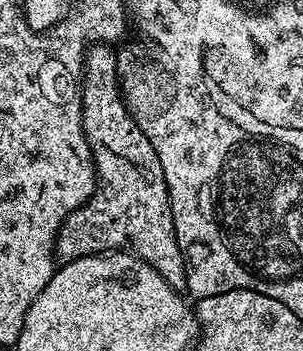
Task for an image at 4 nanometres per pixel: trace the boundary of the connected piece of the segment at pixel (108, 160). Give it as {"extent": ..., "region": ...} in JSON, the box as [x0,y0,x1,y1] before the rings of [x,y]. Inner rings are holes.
{"extent":[56,43,186,290],"region":[[[96,43],[89,48],[84,58],[84,72],[82,74],[82,108],[84,110],[84,134],[88,140],[89,147],[92,148],[92,161],[96,165],[96,175],[98,184],[92,198],[81,207],[75,209],[64,220],[63,227],[60,228],[60,234],[56,236],[56,251],[61,258],[71,259],[73,257],[85,257],[86,255],[94,255],[95,253],[106,253],[109,251],[120,251],[127,247],[136,256],[142,257],[146,263],[150,263],[154,267],[154,271],[158,271],[158,275],[162,275],[162,279],[166,279],[166,283],[170,283],[174,288],[183,290],[186,285],[186,262],[184,253],[178,247],[178,239],[174,231],[174,223],[172,222],[172,208],[168,202],[168,188],[166,187],[166,179],[162,171],[162,163],[158,159],[158,155],[154,151],[154,147],[150,143],[150,139],[146,139],[146,135],[138,127],[136,120],[130,115],[130,111],[124,106],[124,99],[120,91],[120,74],[121,70],[116,69],[116,53],[111,44]]]}

